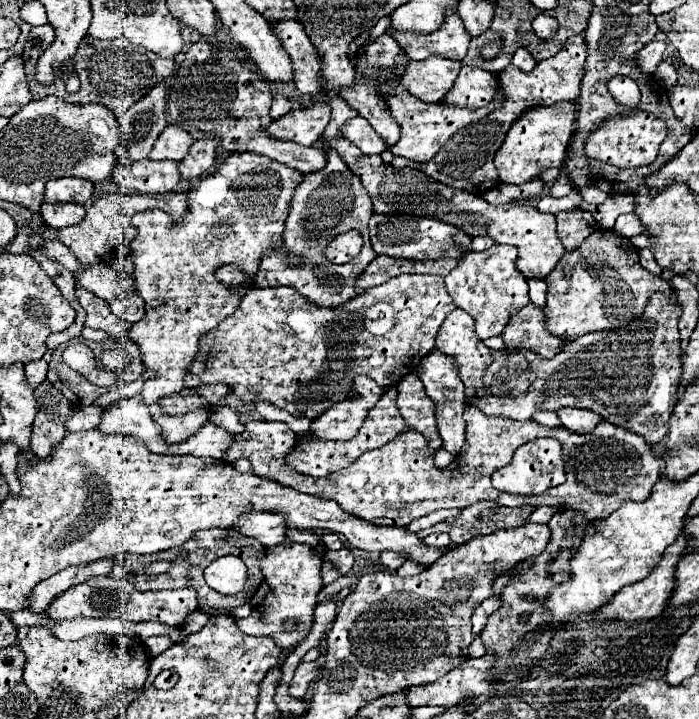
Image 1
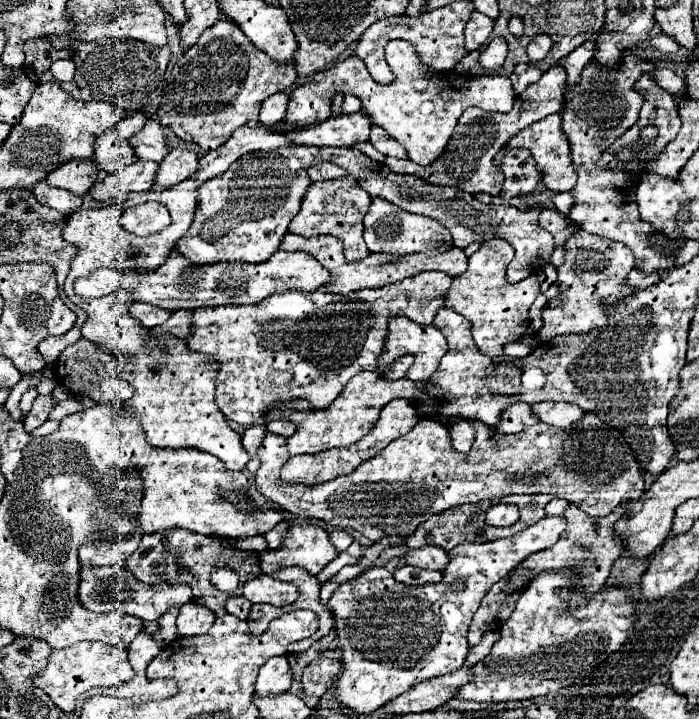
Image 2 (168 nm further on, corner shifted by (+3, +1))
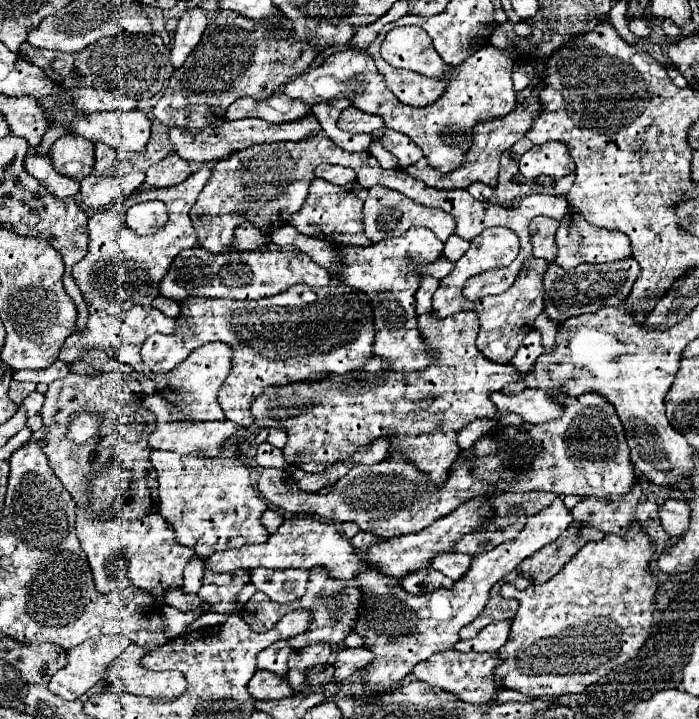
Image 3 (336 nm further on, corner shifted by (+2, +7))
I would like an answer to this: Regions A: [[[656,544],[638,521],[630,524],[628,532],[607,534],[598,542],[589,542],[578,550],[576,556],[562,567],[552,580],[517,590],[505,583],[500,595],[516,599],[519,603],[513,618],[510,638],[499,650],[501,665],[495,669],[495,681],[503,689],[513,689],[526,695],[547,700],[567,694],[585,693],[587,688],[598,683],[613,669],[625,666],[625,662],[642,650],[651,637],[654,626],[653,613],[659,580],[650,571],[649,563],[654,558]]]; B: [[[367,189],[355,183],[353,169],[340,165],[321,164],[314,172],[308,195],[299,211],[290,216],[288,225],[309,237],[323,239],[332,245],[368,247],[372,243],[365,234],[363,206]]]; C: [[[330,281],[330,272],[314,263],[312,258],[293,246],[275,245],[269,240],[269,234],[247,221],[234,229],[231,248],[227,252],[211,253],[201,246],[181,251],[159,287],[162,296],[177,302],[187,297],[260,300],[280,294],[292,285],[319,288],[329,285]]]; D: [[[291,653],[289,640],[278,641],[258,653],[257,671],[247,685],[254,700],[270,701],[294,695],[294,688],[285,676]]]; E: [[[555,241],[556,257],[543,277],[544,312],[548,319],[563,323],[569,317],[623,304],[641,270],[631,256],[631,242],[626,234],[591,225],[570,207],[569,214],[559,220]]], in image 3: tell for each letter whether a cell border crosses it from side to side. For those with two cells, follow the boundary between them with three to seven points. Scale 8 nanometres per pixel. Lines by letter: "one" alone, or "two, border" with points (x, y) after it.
A: one
B: two, border (314, 177), (323, 178), (340, 185), (354, 183)
C: two, border (269, 241), (261, 244), (254, 250), (229, 250)
D: two, border (257, 668), (259, 667), (284, 676)
E: two, border (630, 256), (596, 264), (584, 262), (568, 269), (552, 262)

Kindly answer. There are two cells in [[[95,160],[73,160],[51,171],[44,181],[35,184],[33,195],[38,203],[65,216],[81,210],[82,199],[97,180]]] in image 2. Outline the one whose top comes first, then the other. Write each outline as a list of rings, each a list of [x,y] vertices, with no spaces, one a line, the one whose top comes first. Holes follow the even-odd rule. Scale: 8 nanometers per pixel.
[[[73,160],[51,171],[44,181],[50,187],[66,189],[83,199],[96,183],[98,170],[95,160]]]
[[[39,181],[35,184],[32,192],[38,203],[51,207],[65,216],[73,215],[81,210],[82,197],[78,197],[66,189],[50,187],[46,181]]]

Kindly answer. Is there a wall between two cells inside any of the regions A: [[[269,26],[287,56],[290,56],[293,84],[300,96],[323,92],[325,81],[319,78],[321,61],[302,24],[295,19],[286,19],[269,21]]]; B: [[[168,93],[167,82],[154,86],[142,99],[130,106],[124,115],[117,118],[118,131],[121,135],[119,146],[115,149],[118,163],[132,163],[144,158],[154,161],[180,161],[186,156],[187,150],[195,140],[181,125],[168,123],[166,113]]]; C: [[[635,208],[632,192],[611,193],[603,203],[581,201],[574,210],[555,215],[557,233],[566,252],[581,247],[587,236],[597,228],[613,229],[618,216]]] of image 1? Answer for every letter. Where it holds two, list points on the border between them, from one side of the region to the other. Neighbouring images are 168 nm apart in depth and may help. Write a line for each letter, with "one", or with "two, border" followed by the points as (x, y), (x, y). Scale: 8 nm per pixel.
A: one
B: two, border (170, 124), (157, 136), (148, 154), (149, 157)
C: two, border (575, 209), (580, 208), (589, 211), (598, 227)

